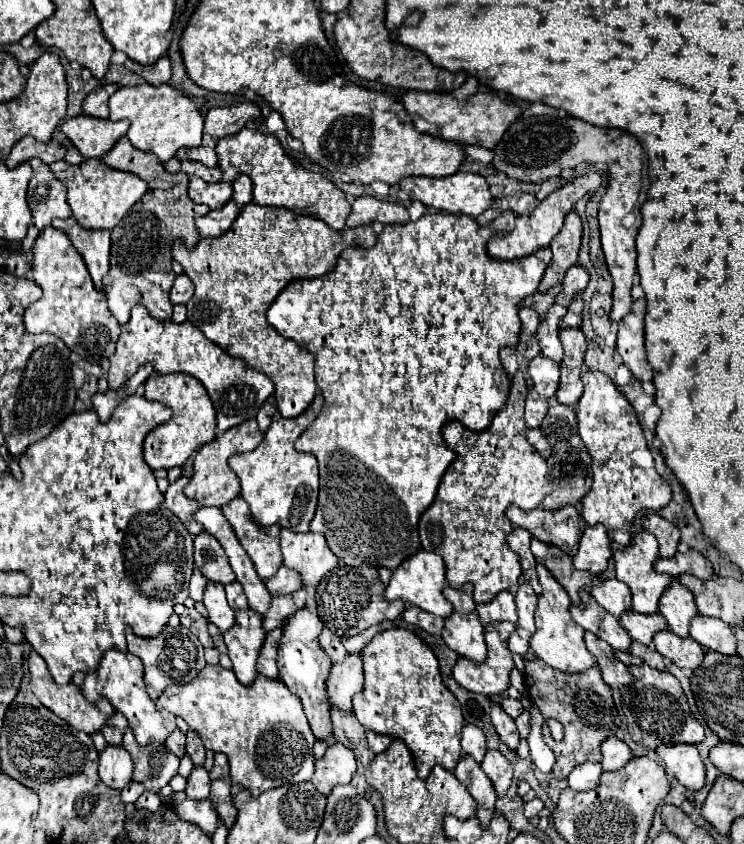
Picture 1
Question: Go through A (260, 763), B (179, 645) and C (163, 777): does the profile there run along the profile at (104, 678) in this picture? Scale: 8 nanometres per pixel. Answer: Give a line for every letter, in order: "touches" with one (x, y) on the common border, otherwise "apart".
A: touches (164, 709)
B: touches (143, 674)
C: touches (139, 743)

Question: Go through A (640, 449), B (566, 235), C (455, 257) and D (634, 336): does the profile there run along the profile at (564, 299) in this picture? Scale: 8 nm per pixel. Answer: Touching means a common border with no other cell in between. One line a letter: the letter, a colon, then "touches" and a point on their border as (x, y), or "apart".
A: apart
B: touches (566, 271)
C: apart
D: apart

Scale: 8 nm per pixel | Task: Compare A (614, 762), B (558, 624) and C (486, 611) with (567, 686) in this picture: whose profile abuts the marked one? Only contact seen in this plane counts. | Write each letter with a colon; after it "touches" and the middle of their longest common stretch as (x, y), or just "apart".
A: touches (602, 744)
B: touches (564, 671)
C: apart

